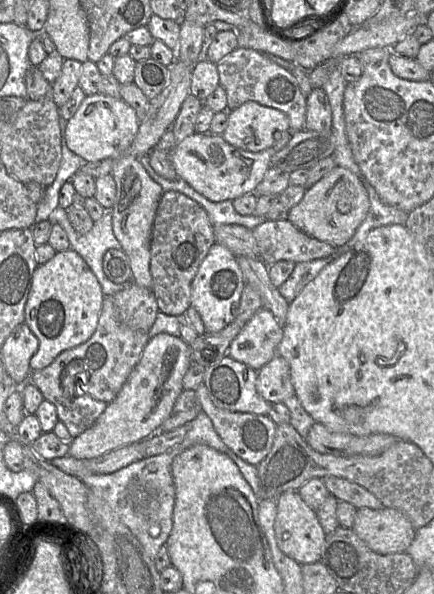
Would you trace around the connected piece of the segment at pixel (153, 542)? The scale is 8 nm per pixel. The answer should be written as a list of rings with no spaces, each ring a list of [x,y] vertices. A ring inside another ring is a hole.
[[[203,410],[193,421],[185,425],[188,425],[188,432],[182,442],[162,454],[144,457],[113,473],[92,473],[85,467],[82,459],[74,458],[68,454],[47,461],[50,461],[50,464],[61,471],[79,478],[88,489],[101,489],[103,499],[117,513],[121,522],[139,540],[148,556],[155,560],[160,547],[166,543],[173,527],[175,486],[171,474],[171,464],[173,459],[187,448],[196,444],[204,444],[224,453],[237,465],[254,494],[258,498],[260,494],[257,466],[244,461],[223,443],[216,433],[212,421]]]

